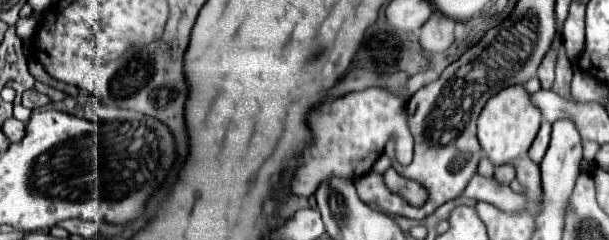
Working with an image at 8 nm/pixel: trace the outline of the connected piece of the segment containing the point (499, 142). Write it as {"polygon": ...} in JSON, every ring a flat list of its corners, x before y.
{"polygon":[[508,86,486,102,478,118,478,140,482,146,482,154,490,158,494,166,506,164,516,156,528,152,530,144,538,134,538,128,540,128,540,110,532,104,530,94,524,90,524,86]]}

